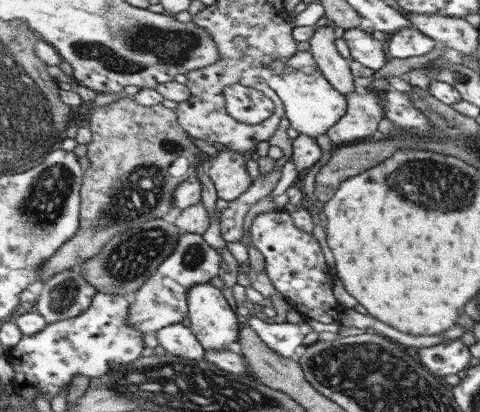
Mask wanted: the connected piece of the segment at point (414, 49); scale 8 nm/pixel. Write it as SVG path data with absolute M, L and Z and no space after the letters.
M409 28L388 38L386 44L390 58L407 59L429 53L433 40L417 28Z

